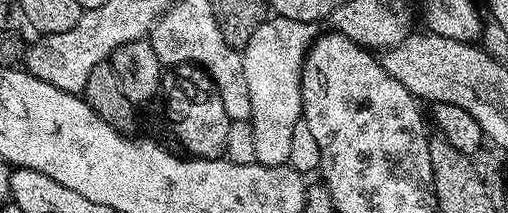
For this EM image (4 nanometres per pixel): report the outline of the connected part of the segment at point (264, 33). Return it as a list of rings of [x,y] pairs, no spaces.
[[[273,16],[255,27],[243,47],[241,60],[251,99],[250,122],[255,132],[256,163],[282,166],[290,156],[295,124],[302,119],[302,68],[310,48],[321,36],[321,22],[303,22]]]

